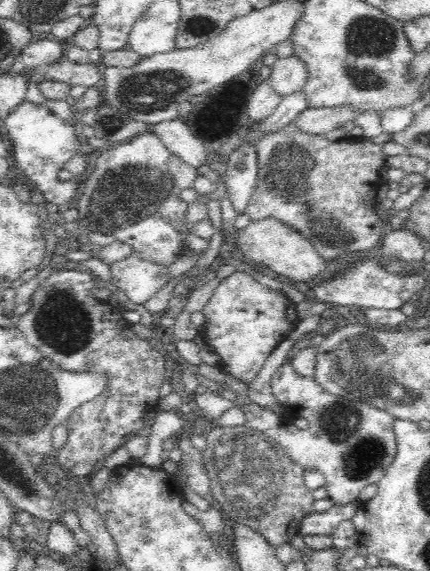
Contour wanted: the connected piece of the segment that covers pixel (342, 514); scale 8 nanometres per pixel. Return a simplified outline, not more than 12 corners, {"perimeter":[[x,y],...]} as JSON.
{"perimeter":[[358,501],[312,512],[299,534],[328,536],[345,520],[352,520]]}

